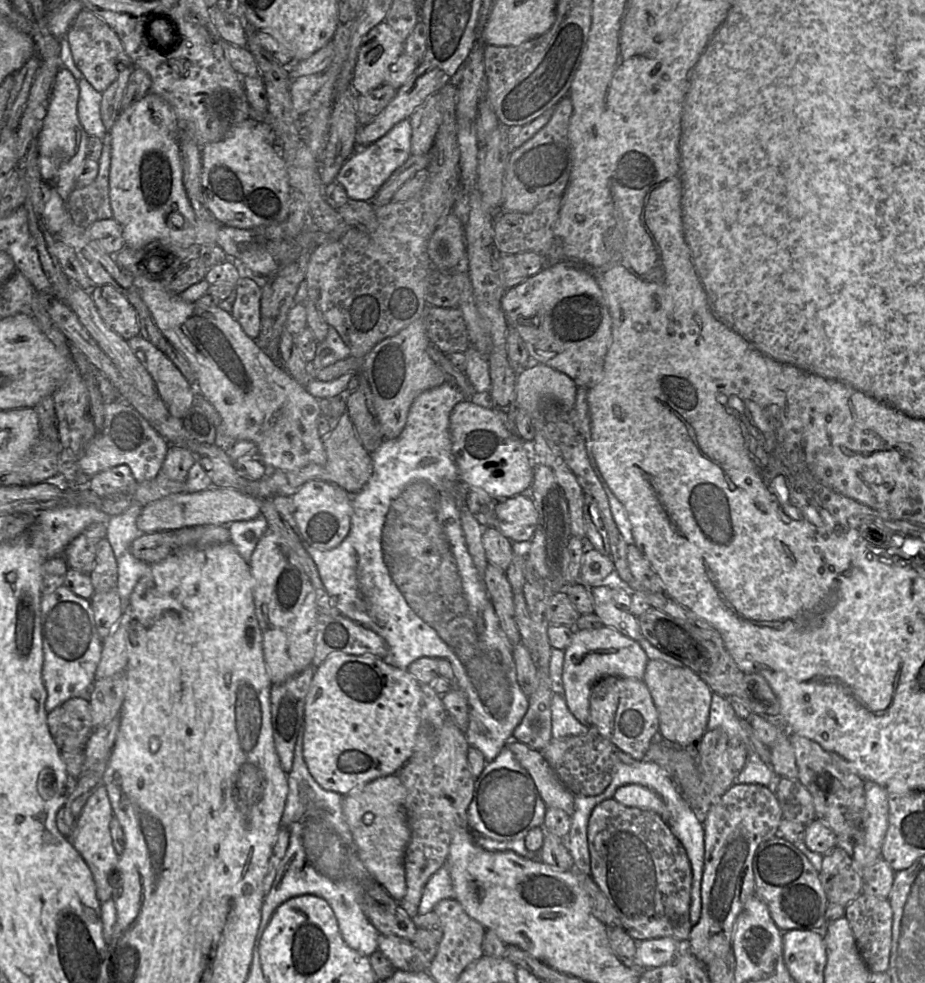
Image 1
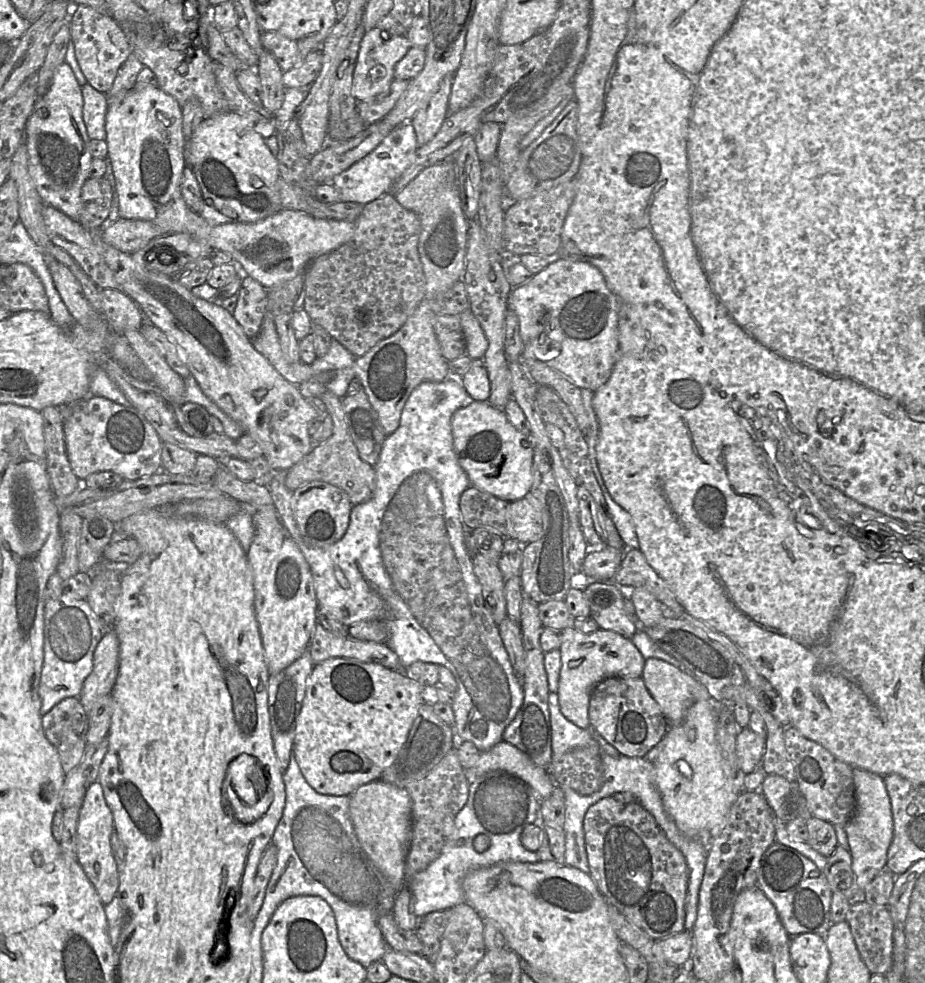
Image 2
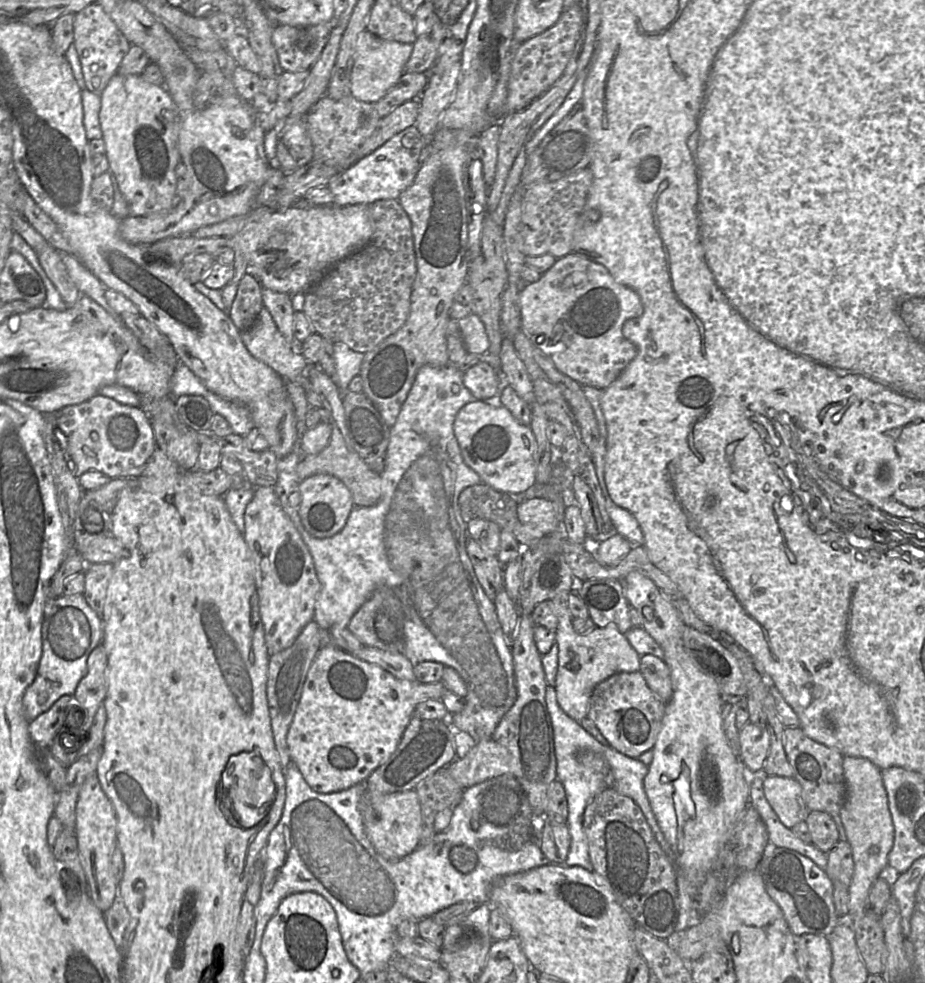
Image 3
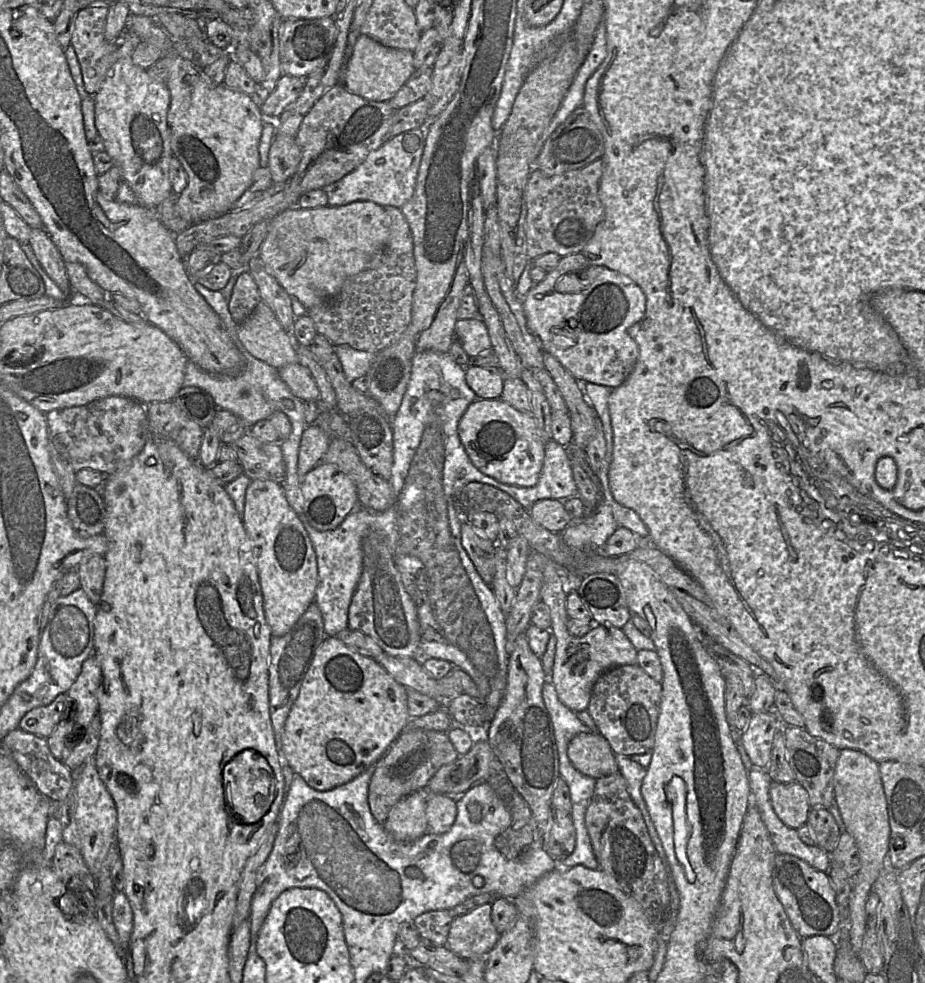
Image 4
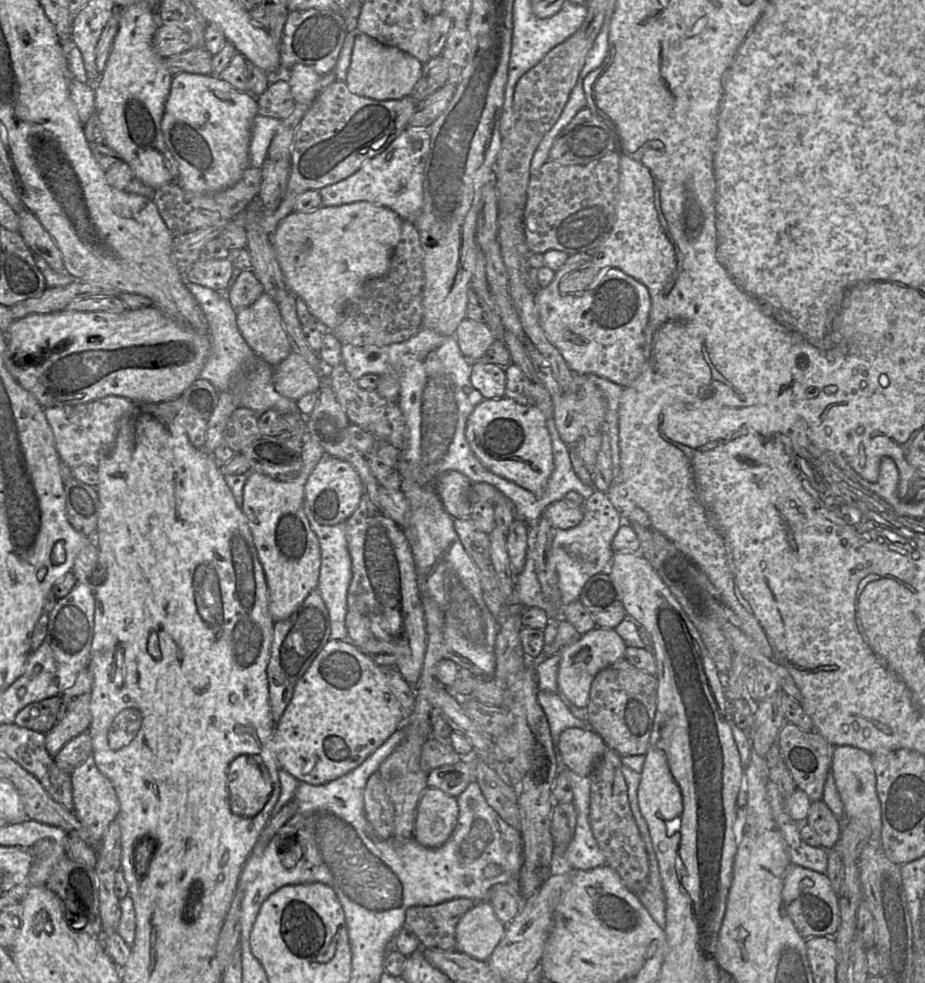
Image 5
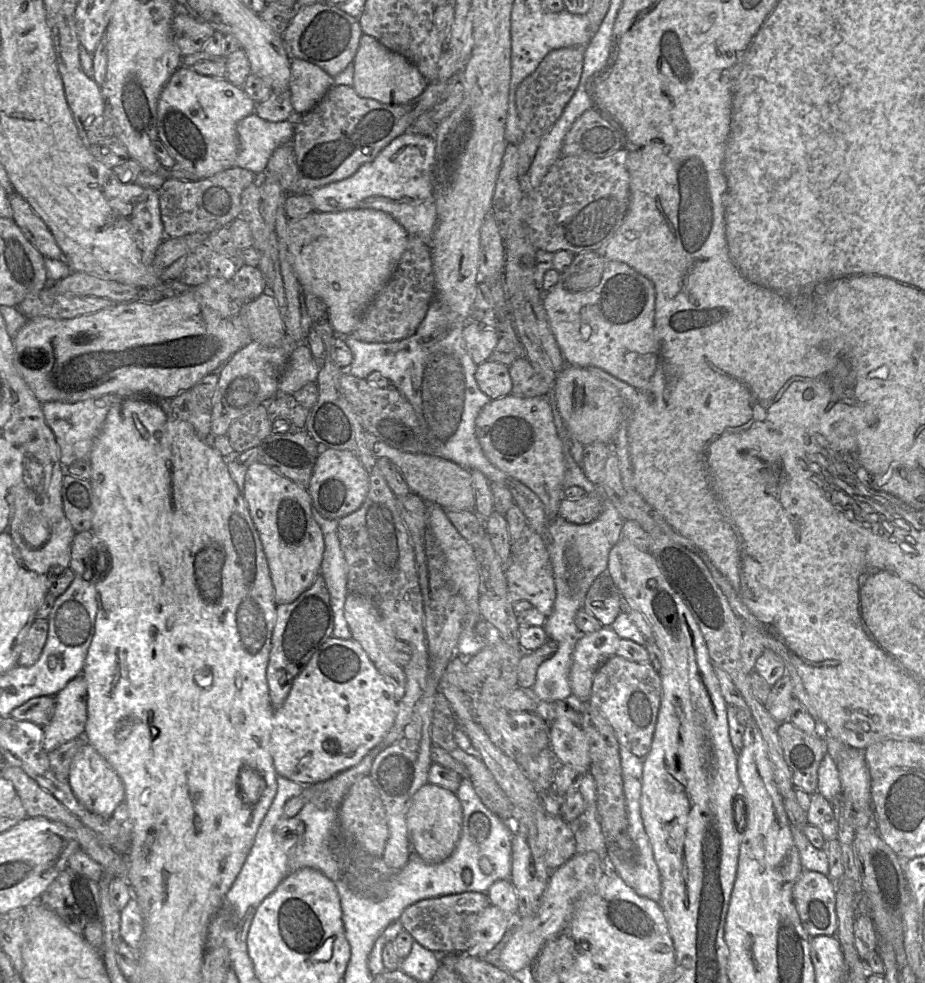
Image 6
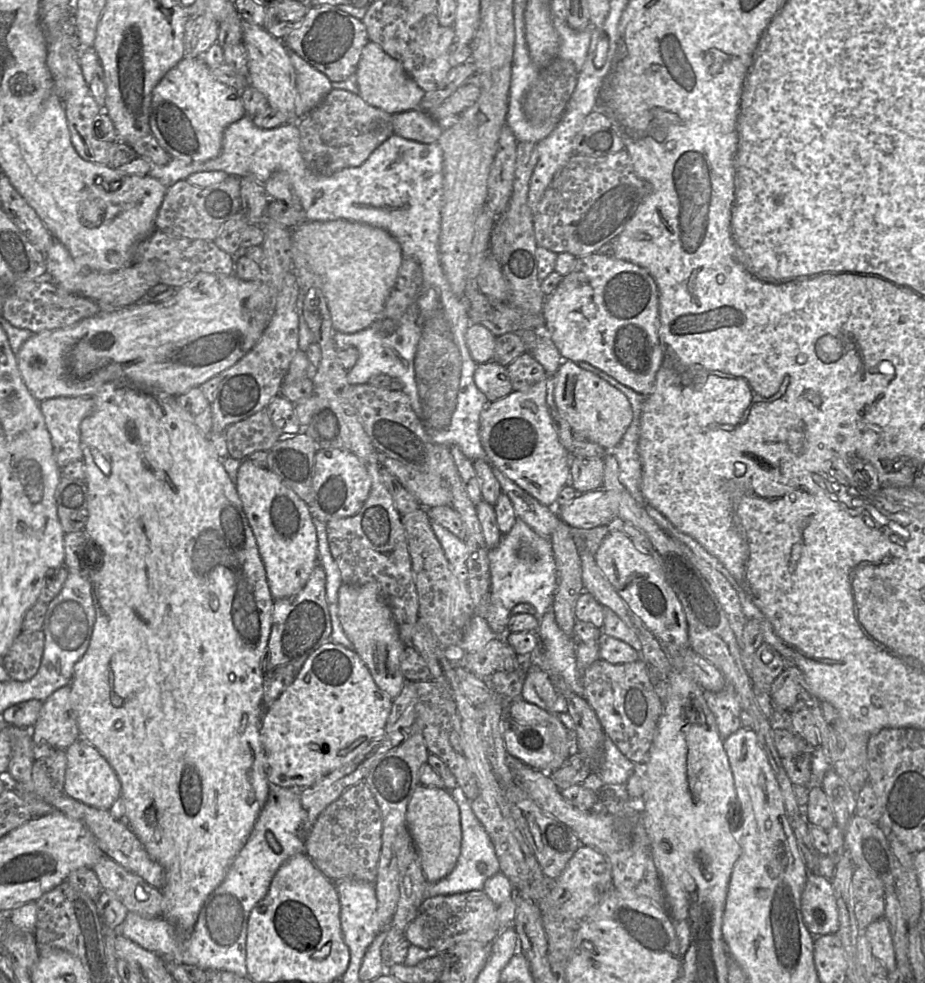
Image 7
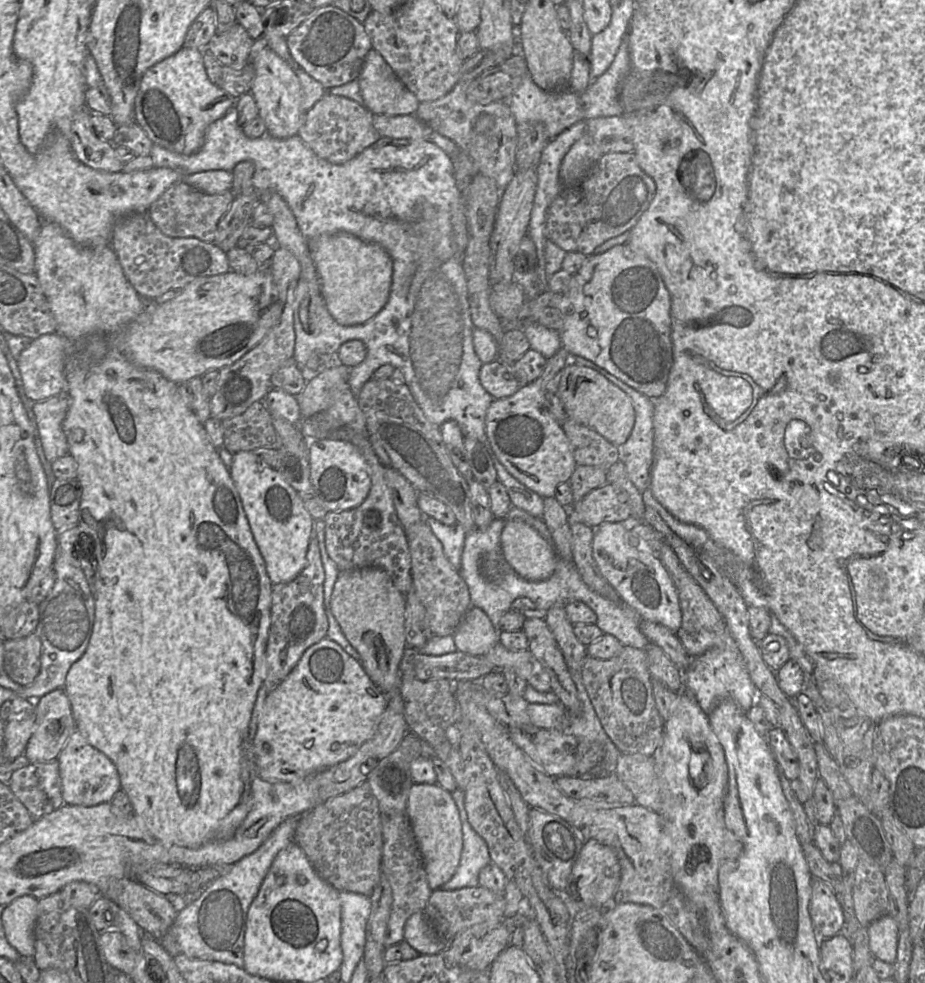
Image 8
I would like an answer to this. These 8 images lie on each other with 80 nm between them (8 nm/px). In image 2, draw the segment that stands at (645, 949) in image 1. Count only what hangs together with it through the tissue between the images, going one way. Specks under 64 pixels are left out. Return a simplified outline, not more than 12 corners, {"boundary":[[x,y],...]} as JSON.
{"boundary":[[691,931],[655,940],[653,953],[676,966],[691,959]]}

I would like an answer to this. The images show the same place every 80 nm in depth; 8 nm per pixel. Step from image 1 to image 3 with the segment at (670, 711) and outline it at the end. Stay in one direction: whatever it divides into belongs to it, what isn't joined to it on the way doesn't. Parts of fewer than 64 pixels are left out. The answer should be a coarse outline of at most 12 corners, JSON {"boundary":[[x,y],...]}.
{"boundary":[[655,655],[640,656],[648,687],[666,704],[670,669]]}

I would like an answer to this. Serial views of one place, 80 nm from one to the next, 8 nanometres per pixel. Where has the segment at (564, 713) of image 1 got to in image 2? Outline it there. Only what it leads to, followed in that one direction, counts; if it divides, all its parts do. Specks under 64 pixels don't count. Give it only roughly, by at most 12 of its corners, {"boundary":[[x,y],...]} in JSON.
{"boundary":[[556,692],[548,707],[553,755],[598,744],[563,715]]}

